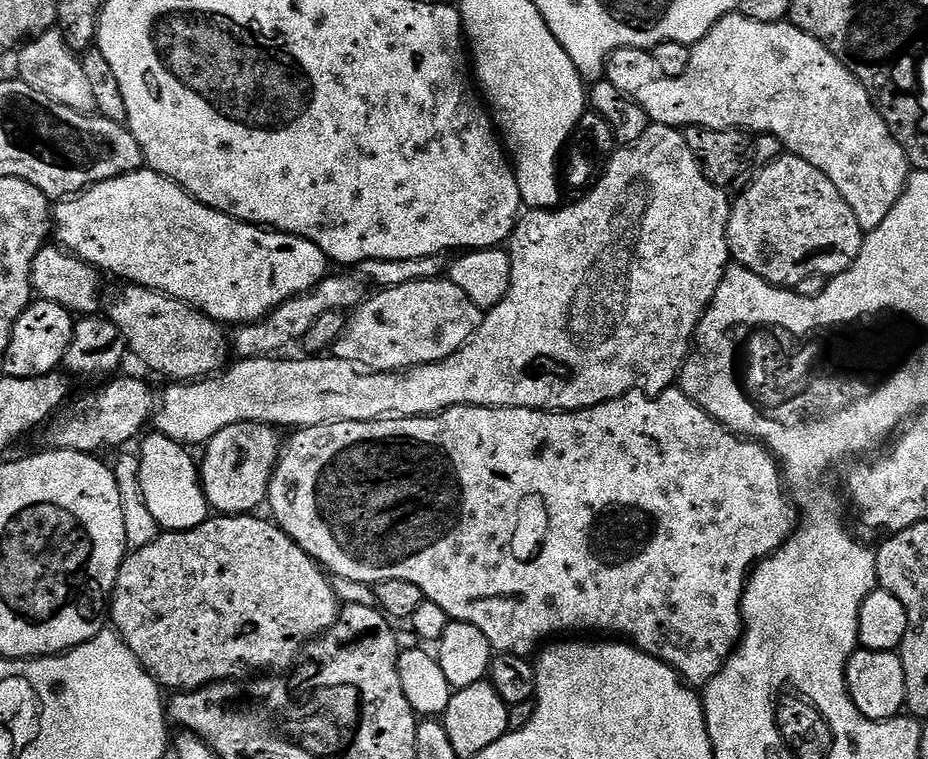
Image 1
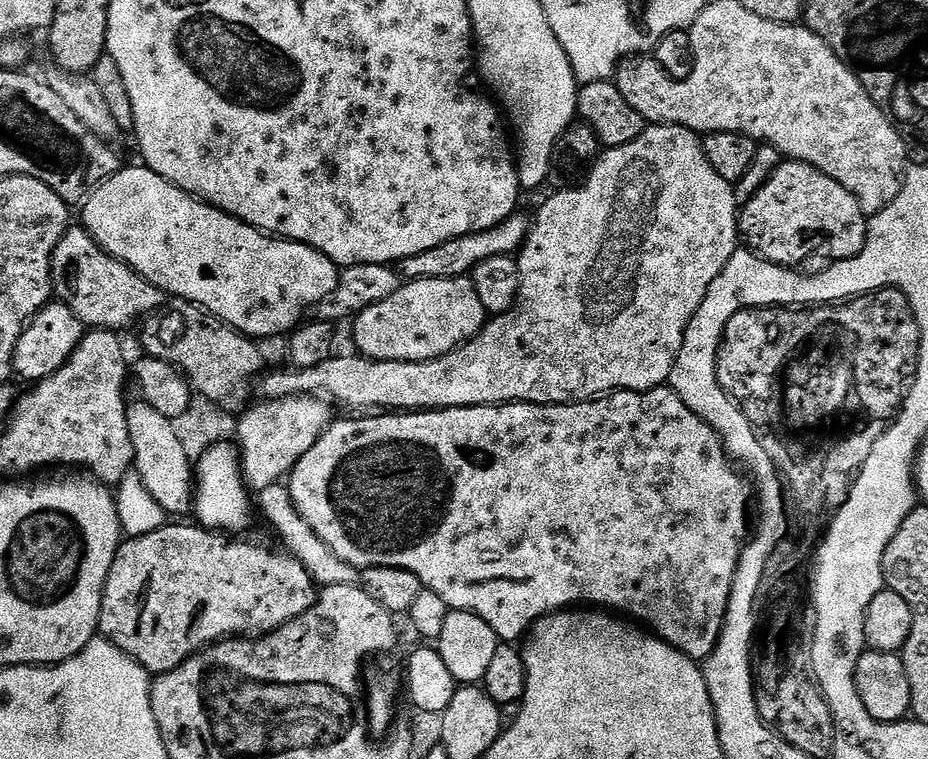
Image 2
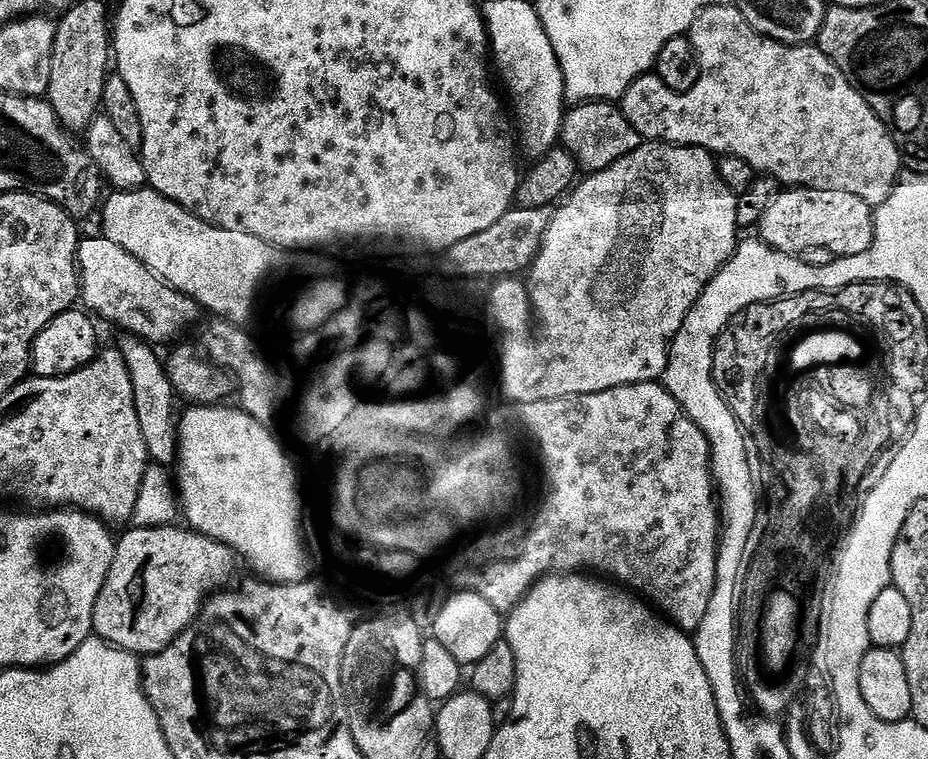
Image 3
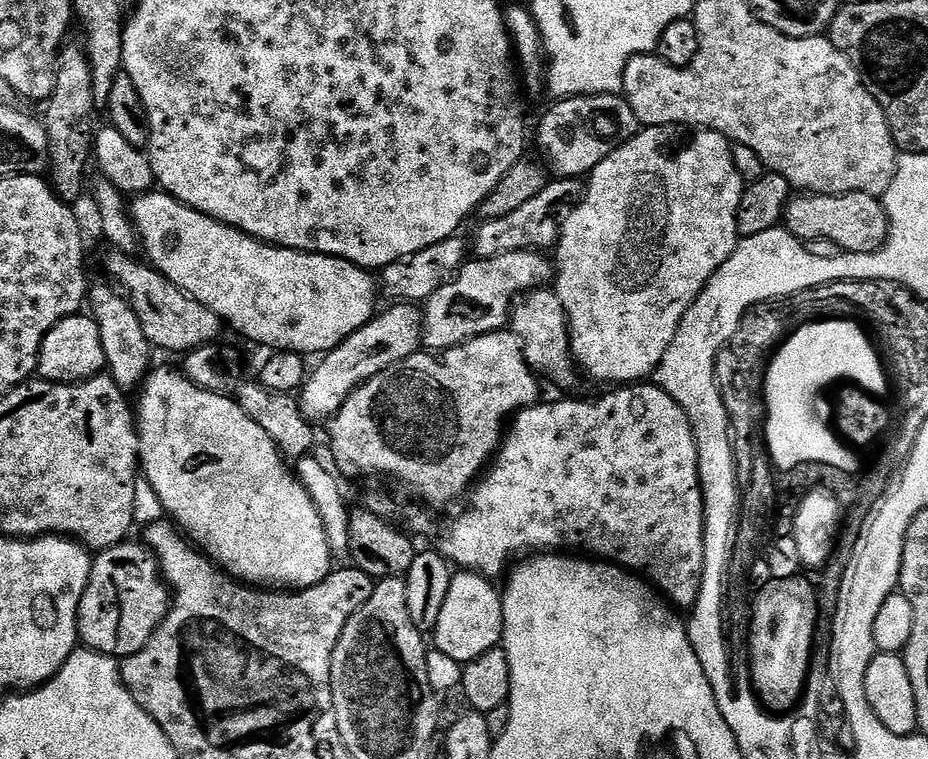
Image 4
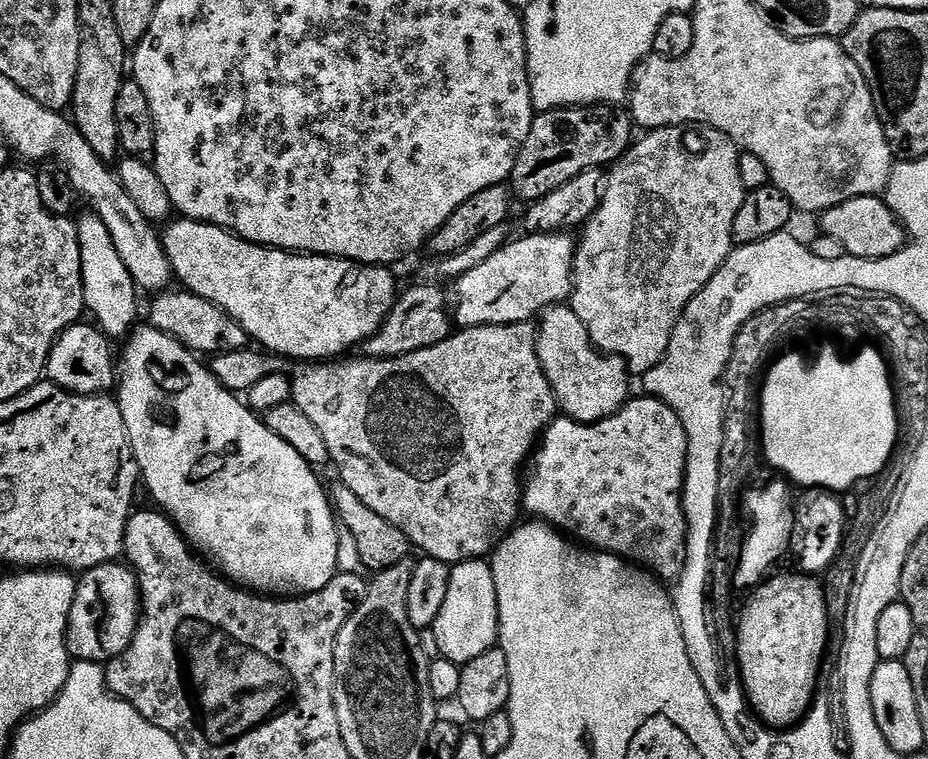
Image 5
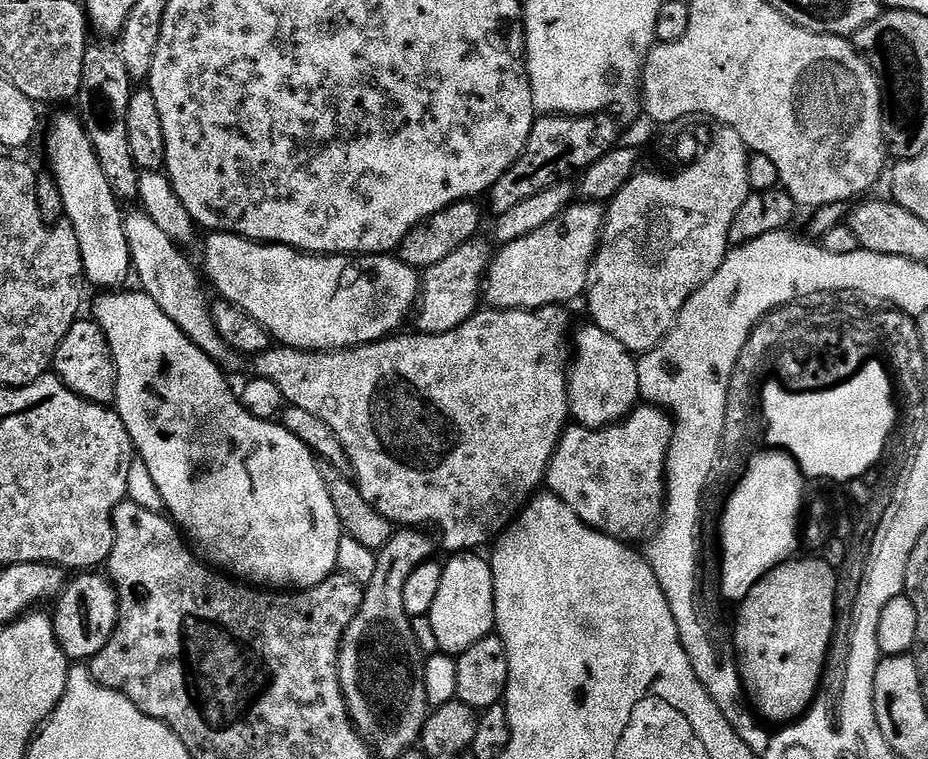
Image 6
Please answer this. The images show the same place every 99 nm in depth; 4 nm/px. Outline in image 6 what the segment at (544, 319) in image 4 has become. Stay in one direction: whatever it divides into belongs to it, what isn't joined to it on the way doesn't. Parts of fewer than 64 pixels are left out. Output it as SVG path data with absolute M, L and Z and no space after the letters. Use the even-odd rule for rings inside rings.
M587 327L574 336L574 359L568 369L568 410L579 427L599 430L620 423L641 403L638 360L601 328Z

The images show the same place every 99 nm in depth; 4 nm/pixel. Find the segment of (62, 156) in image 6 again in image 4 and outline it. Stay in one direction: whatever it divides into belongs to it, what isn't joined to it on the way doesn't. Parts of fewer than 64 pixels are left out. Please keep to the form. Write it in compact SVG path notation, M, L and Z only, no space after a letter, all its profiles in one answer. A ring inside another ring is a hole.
M111 283L108 284L91 285L90 315L96 321L102 338L107 375L112 377L112 381L125 394L132 394L143 385L144 377L153 367L154 349L142 330L142 322L138 322L138 314L134 314L131 304L128 303L127 295L121 294Z

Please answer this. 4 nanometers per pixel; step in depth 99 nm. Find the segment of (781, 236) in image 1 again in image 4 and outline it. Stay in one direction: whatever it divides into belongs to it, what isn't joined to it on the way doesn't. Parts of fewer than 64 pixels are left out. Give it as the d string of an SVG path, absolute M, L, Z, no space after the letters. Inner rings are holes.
M857 192L845 196L797 195L784 211L783 223L797 240L829 240L836 247L833 249L844 254L865 256L877 252L888 239L888 214L883 203L875 196Z

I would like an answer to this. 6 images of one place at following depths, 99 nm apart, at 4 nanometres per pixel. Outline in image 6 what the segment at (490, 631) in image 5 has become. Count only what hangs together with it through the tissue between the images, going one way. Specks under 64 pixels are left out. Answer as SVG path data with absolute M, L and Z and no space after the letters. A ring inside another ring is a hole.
M456 554L447 561L442 570L442 583L438 586L438 594L434 598L434 606L430 606L426 623L432 627L432 636L441 653L453 658L461 656L474 642L482 642L482 638L493 635L496 626L496 599L494 598L494 578L492 565L480 554Z

